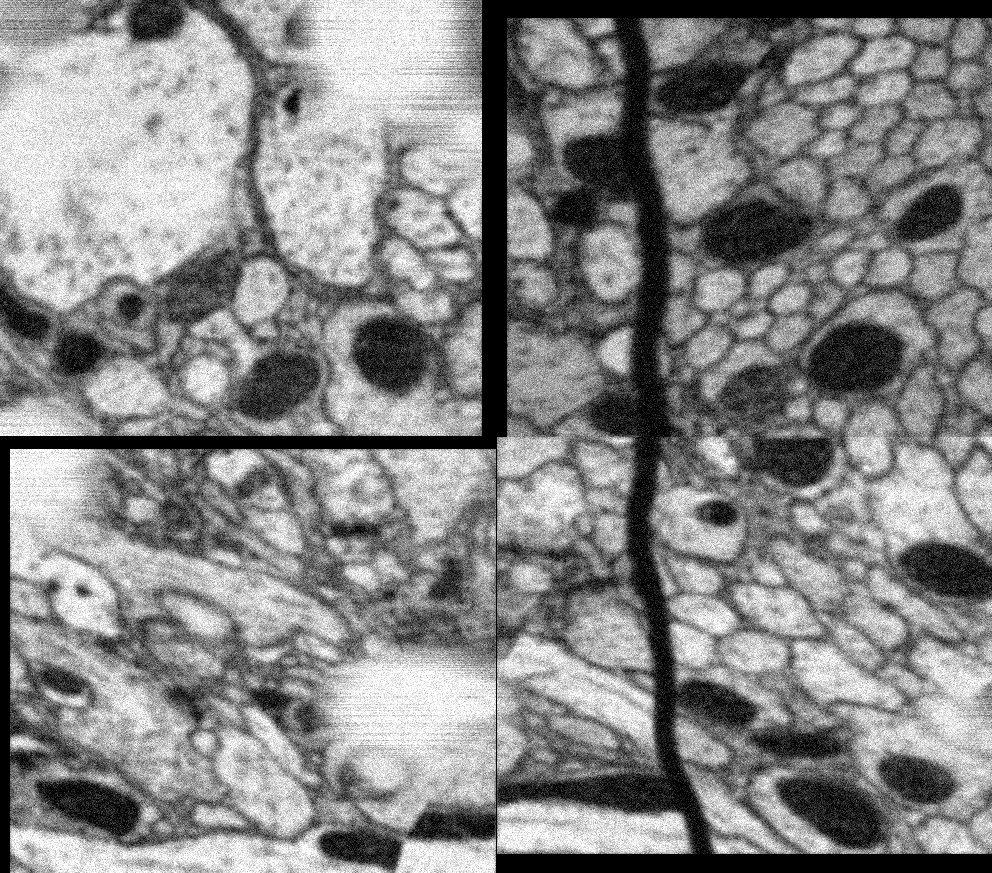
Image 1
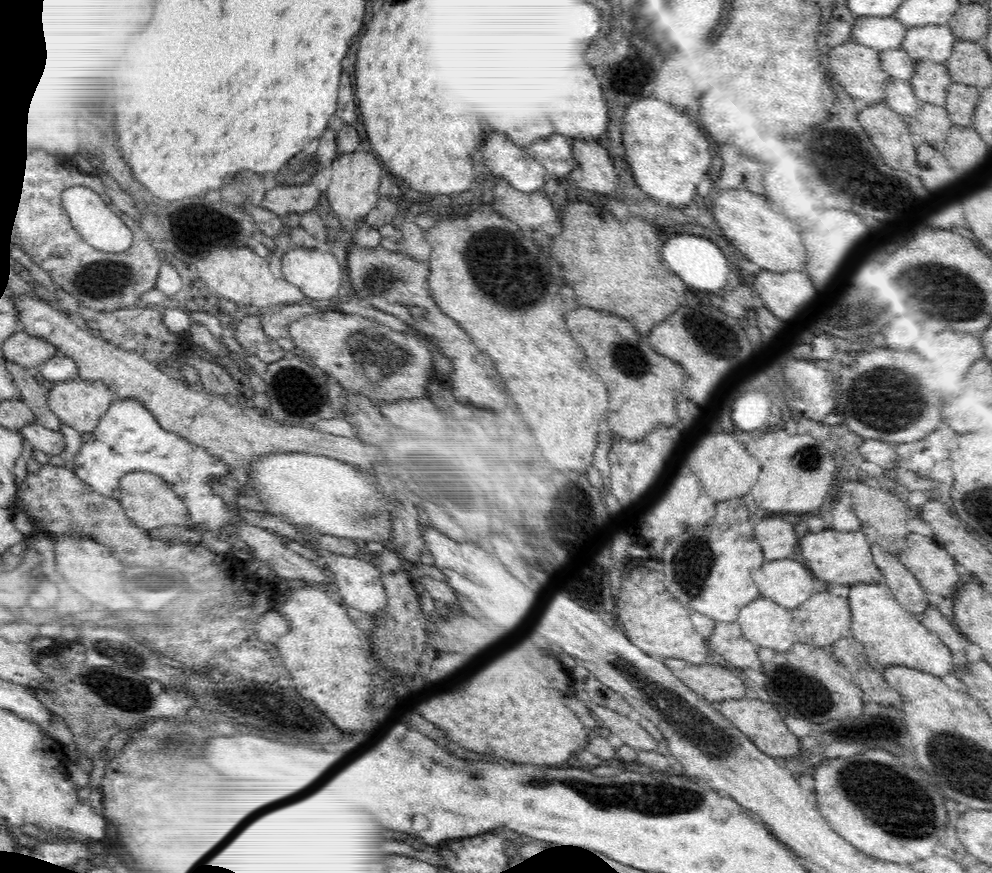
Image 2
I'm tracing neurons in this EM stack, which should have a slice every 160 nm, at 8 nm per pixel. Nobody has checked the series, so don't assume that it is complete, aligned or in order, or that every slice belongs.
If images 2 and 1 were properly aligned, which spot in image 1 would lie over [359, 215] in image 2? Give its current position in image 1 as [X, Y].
[260, 331]

